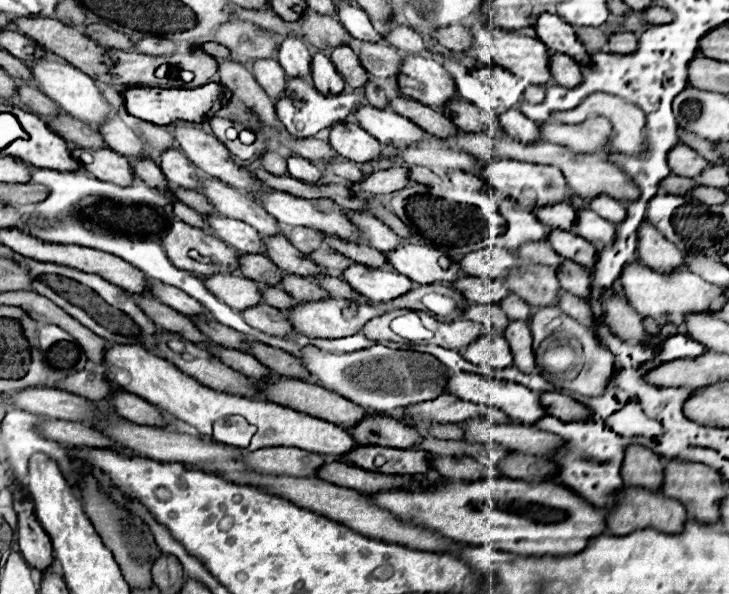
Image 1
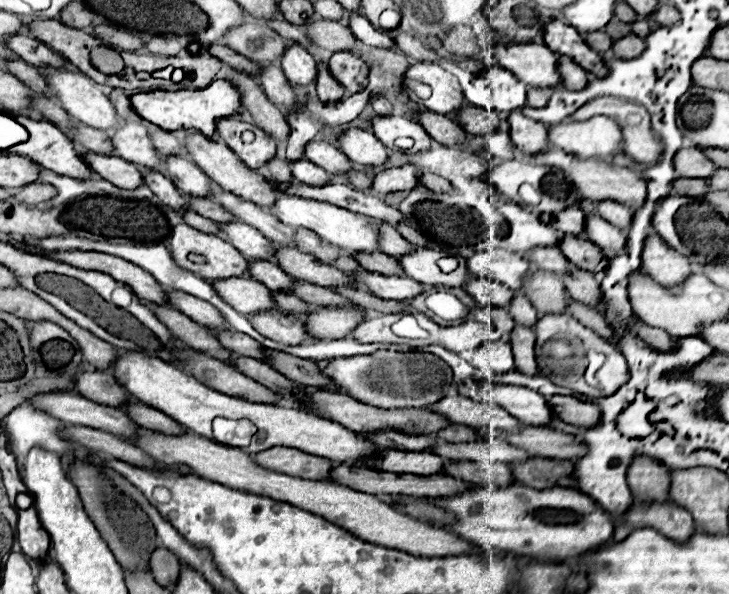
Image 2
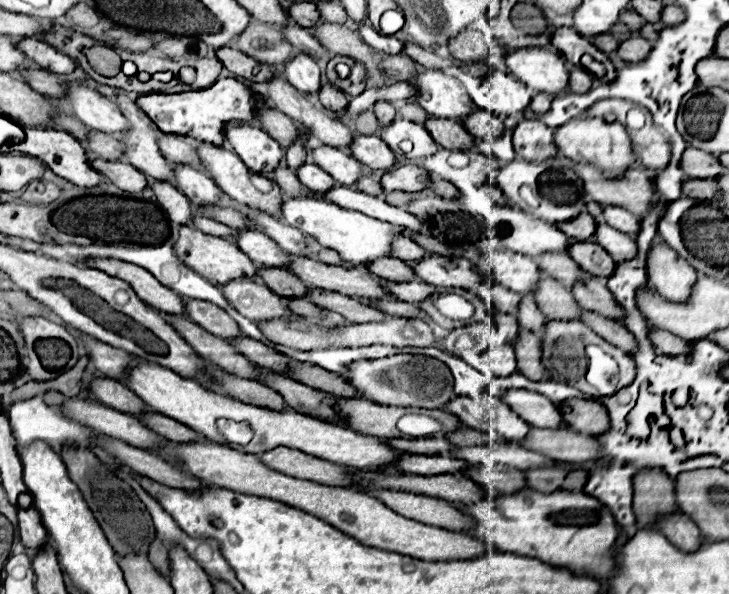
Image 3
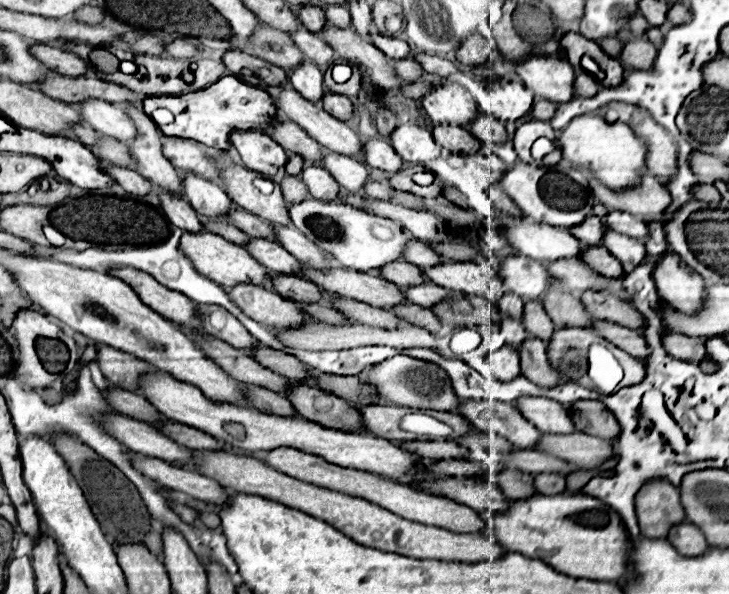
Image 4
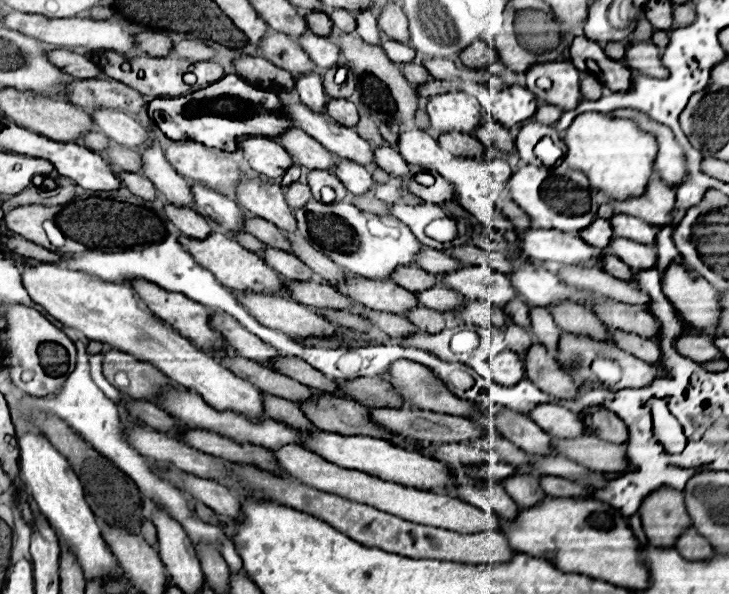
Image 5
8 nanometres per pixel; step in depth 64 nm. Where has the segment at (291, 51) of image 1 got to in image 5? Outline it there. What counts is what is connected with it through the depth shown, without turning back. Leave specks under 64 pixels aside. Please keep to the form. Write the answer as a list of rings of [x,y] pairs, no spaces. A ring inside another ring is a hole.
[[[316,72],[310,74],[302,74],[296,78],[294,88],[300,94],[300,100],[306,102],[306,106],[310,106],[312,110],[322,110],[326,108],[326,94],[322,88],[322,76]]]

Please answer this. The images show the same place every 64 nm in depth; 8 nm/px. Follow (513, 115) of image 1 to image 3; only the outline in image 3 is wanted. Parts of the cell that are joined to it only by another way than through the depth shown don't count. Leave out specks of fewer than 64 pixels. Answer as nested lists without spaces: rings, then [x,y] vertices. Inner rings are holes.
[[[520,120],[514,126],[512,142],[516,154],[524,160],[548,160],[556,154],[556,146],[552,142],[552,128],[542,126],[542,122]]]

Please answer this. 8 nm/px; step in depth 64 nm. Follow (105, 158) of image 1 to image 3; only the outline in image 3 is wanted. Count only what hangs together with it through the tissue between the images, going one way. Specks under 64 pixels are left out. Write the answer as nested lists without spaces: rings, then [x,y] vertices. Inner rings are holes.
[[[96,158],[96,160],[90,160],[90,166],[100,174],[104,174],[114,186],[118,186],[124,192],[142,192],[148,186],[146,176],[126,162]]]

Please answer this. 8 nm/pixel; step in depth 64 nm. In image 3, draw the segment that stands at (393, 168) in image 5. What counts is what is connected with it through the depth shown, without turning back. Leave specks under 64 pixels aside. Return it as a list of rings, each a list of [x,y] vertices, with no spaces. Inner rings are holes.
[[[356,134],[352,144],[348,146],[350,156],[354,156],[360,164],[372,168],[372,170],[390,170],[394,166],[394,154],[392,150],[382,142],[378,136],[364,136]]]

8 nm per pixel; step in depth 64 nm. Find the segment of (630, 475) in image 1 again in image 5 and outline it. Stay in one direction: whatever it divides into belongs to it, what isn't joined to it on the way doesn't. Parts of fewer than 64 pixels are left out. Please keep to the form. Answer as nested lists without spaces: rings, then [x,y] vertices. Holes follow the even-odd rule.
[[[660,486],[658,490],[650,492],[642,500],[642,504],[640,504],[640,518],[642,518],[642,528],[646,532],[646,538],[648,538],[650,546],[672,548],[674,542],[676,542],[676,536],[692,526],[690,516],[688,516],[686,506],[684,506],[684,494],[674,490],[674,488],[670,488],[670,486]]]

